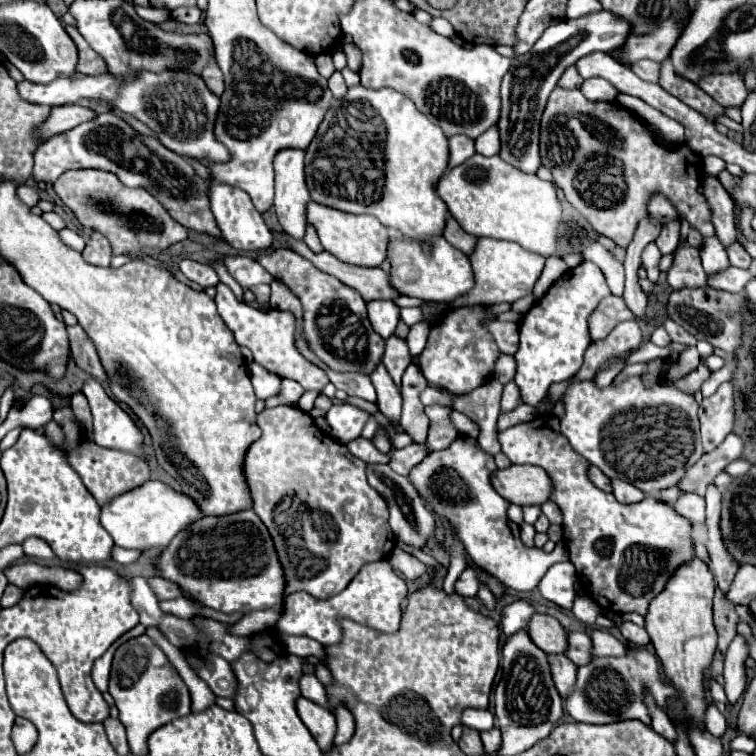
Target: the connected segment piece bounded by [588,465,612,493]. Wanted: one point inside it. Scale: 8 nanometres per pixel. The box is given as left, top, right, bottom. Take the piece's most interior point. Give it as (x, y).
(598, 478)

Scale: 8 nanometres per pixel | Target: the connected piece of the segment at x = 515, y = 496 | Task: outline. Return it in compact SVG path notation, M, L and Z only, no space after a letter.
M510 465L508 469L498 469L492 477L494 481L494 489L510 503L516 503L516 505L542 505L546 501L550 501L550 493L554 489L550 477L546 471L542 471L540 467L534 467L534 465Z

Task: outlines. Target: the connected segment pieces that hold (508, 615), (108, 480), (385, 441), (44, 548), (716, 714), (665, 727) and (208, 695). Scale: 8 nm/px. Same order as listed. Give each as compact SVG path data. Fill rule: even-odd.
M514 601L506 607L502 607L500 611L500 625L502 625L502 631L504 635L514 635L516 631L520 629L526 629L526 625L530 623L530 617L534 617L536 609L532 603L528 601Z
M50 421L44 427L44 433L50 437L50 441L54 445L60 445L66 451L70 465L74 467L74 471L78 471L86 489L94 495L98 505L106 505L106 503L110 503L110 499L114 499L114 497L118 497L118 495L122 495L122 493L126 493L126 491L130 491L130 489L134 489L134 487L138 487L150 479L150 467L132 453L124 453L124 451L116 451L116 449L104 449L104 447L88 445L88 443L82 443L78 449L70 449L64 443L62 429L54 421Z
M380 427L378 429L378 433L374 435L374 439L372 439L372 443L376 445L376 449L378 451L382 451L382 453L388 453L390 451L390 435L388 435L388 431L386 431L386 427Z
M28 537L24 543L24 553L28 557L34 557L34 559L54 559L54 551L50 549L50 545L46 545L46 541L38 539L38 537Z
M713 702L708 705L704 717L704 724L706 725L707 731L714 736L722 736L728 729L728 722L725 716L717 709Z
M646 693L644 701L646 701L646 707L648 707L648 711L650 711L654 731L656 731L656 733L662 733L666 739L674 741L674 739L676 739L676 731L674 731L674 725L670 723L670 719L668 719L668 715L662 713L662 707L656 705L656 701L654 701L654 697L652 697L650 693Z
M174 645L172 651L164 651L166 657L170 659L170 663L176 665L180 677L184 679L184 683L190 689L190 699L192 699L192 713L204 711L206 707L210 707L216 701L216 695L212 693L212 689L208 687L206 681L202 681L196 673L192 673L192 669L188 669L188 665L184 663L184 657L180 655L180 649Z

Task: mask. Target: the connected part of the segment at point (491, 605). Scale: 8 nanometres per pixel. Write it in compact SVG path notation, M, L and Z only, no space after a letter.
M480 584L479 587L477 597L482 602L483 606L488 610L495 609L496 602L489 588L484 584Z

